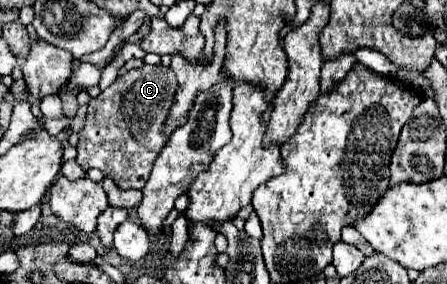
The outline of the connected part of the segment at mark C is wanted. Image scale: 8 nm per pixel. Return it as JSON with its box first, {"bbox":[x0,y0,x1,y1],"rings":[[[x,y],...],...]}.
{"bbox":[77,66,179,190],"rings":[[[169,66],[157,70],[131,68],[99,96],[91,98],[77,144],[79,166],[85,170],[99,168],[119,188],[141,190],[147,184],[157,154],[165,148],[163,122],[167,122],[171,104],[175,104],[175,88],[179,88],[179,82]]]}

